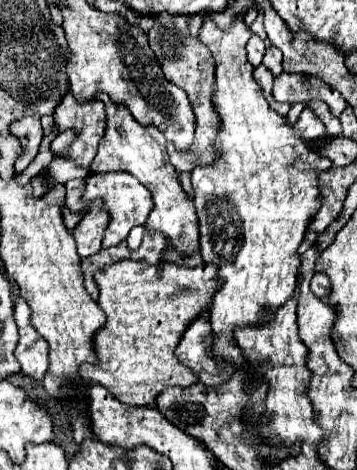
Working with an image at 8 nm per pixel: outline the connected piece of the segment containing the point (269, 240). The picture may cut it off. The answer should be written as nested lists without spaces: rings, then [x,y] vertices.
[[[210,20],[204,22],[202,30],[200,30],[200,42],[208,46],[208,50],[212,52],[214,60],[216,60],[216,112],[220,114],[220,120],[222,120],[222,132],[218,134],[216,138],[216,150],[218,150],[218,156],[214,166],[204,166],[204,168],[196,168],[192,172],[192,188],[194,188],[194,204],[196,204],[196,212],[198,212],[198,220],[200,220],[200,256],[204,260],[204,264],[214,264],[218,266],[218,280],[220,280],[220,288],[214,292],[212,296],[212,306],[210,306],[210,320],[212,320],[212,330],[216,334],[216,342],[214,342],[214,354],[226,362],[232,362],[236,368],[238,366],[244,366],[244,356],[242,356],[242,350],[236,346],[234,338],[232,338],[232,332],[234,332],[234,326],[238,324],[258,324],[258,322],[264,322],[264,318],[268,318],[272,314],[272,310],[276,310],[278,306],[282,306],[294,292],[294,286],[296,286],[296,268],[300,268],[300,256],[298,256],[298,246],[300,242],[304,240],[304,234],[306,234],[306,228],[312,220],[312,216],[318,212],[320,208],[320,194],[318,194],[318,188],[316,188],[316,178],[322,170],[328,170],[332,166],[332,162],[316,152],[312,152],[294,132],[292,128],[286,124],[286,118],[278,116],[274,110],[270,110],[270,106],[266,104],[264,96],[262,96],[262,90],[260,86],[256,84],[254,76],[252,76],[252,70],[254,66],[248,62],[246,58],[246,42],[250,40],[252,32],[250,28],[246,28],[246,24],[242,20],[236,20],[228,30],[220,30],[216,28]]]

